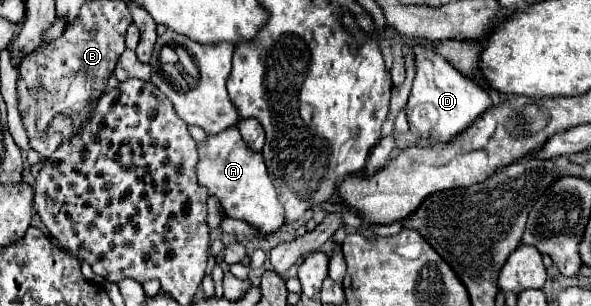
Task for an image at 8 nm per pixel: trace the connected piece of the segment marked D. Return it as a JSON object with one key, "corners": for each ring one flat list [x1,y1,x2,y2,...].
{"corners":[[416,39,414,45,414,59,416,59,416,77,408,99,408,123,410,131,416,137,424,141,446,143,494,105,488,89,480,81,468,79,466,75,456,71,442,55,422,45,420,39]]}

